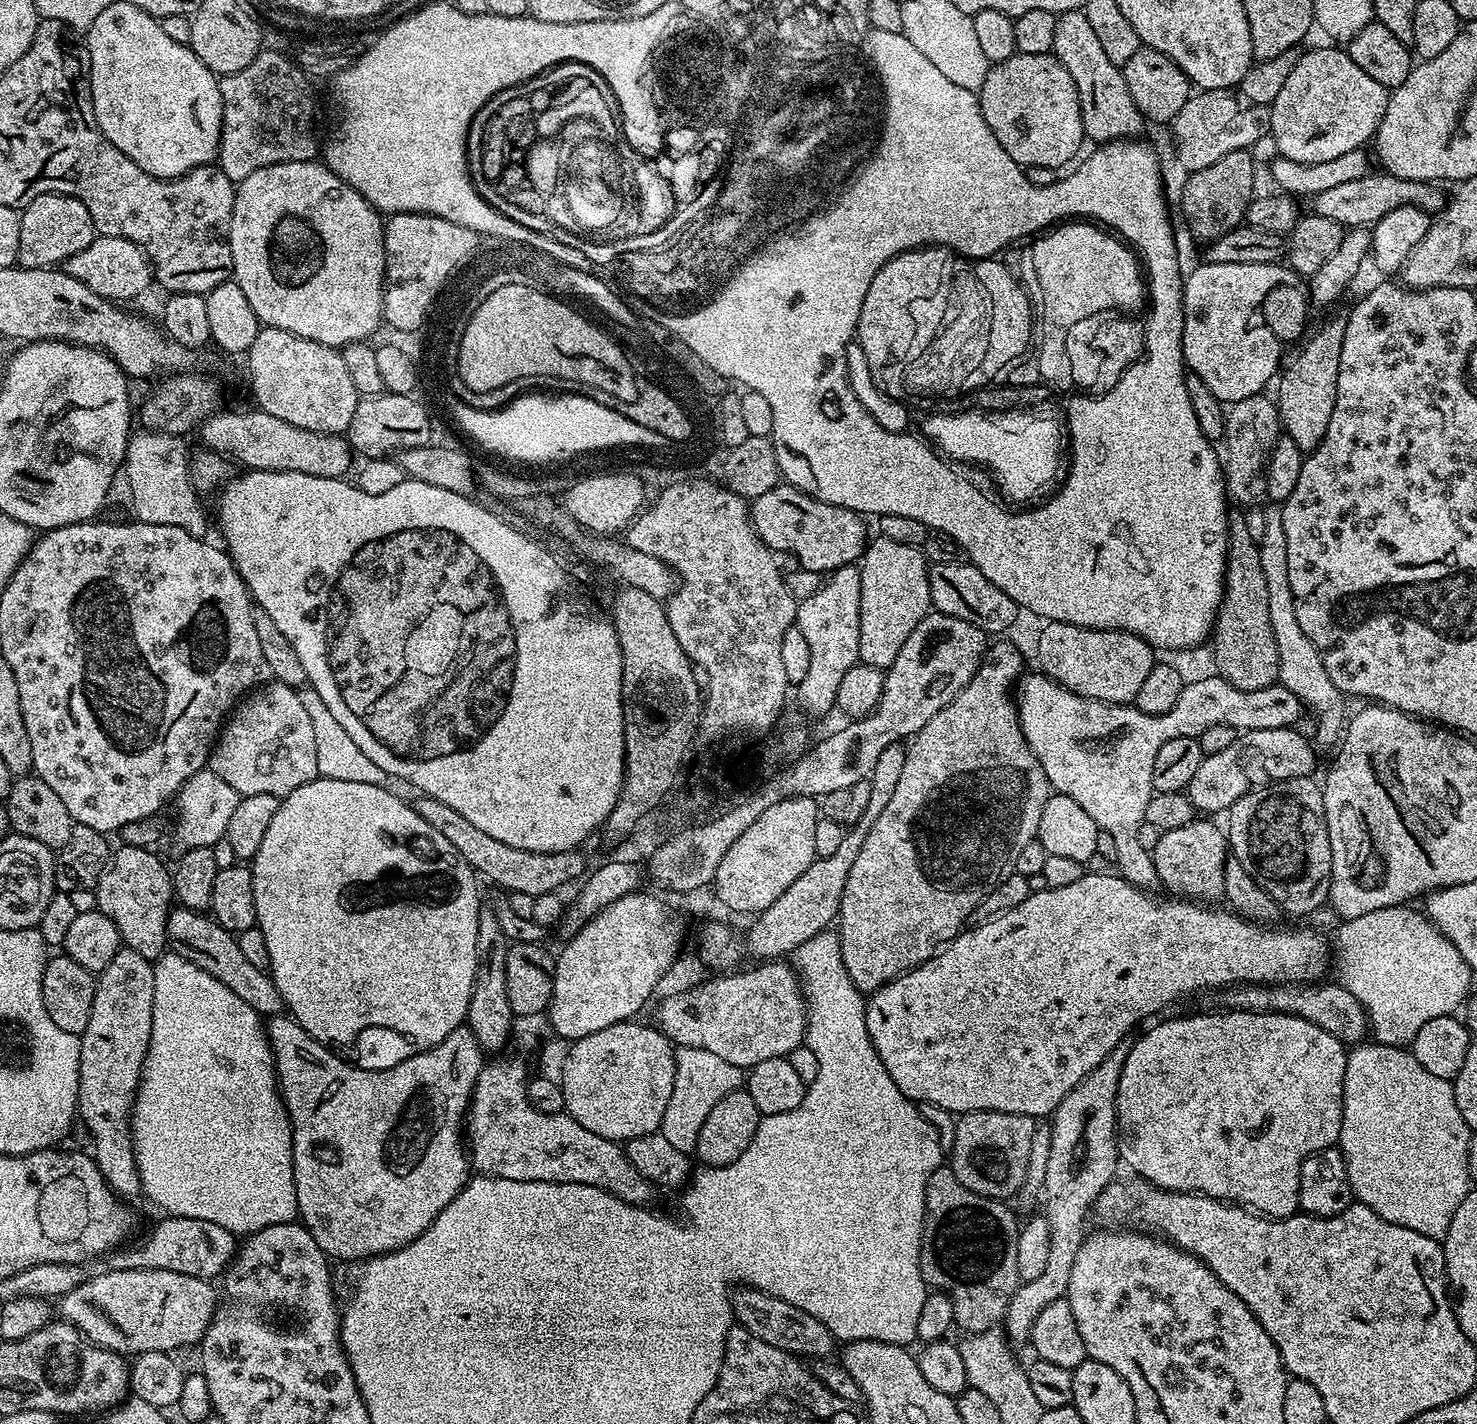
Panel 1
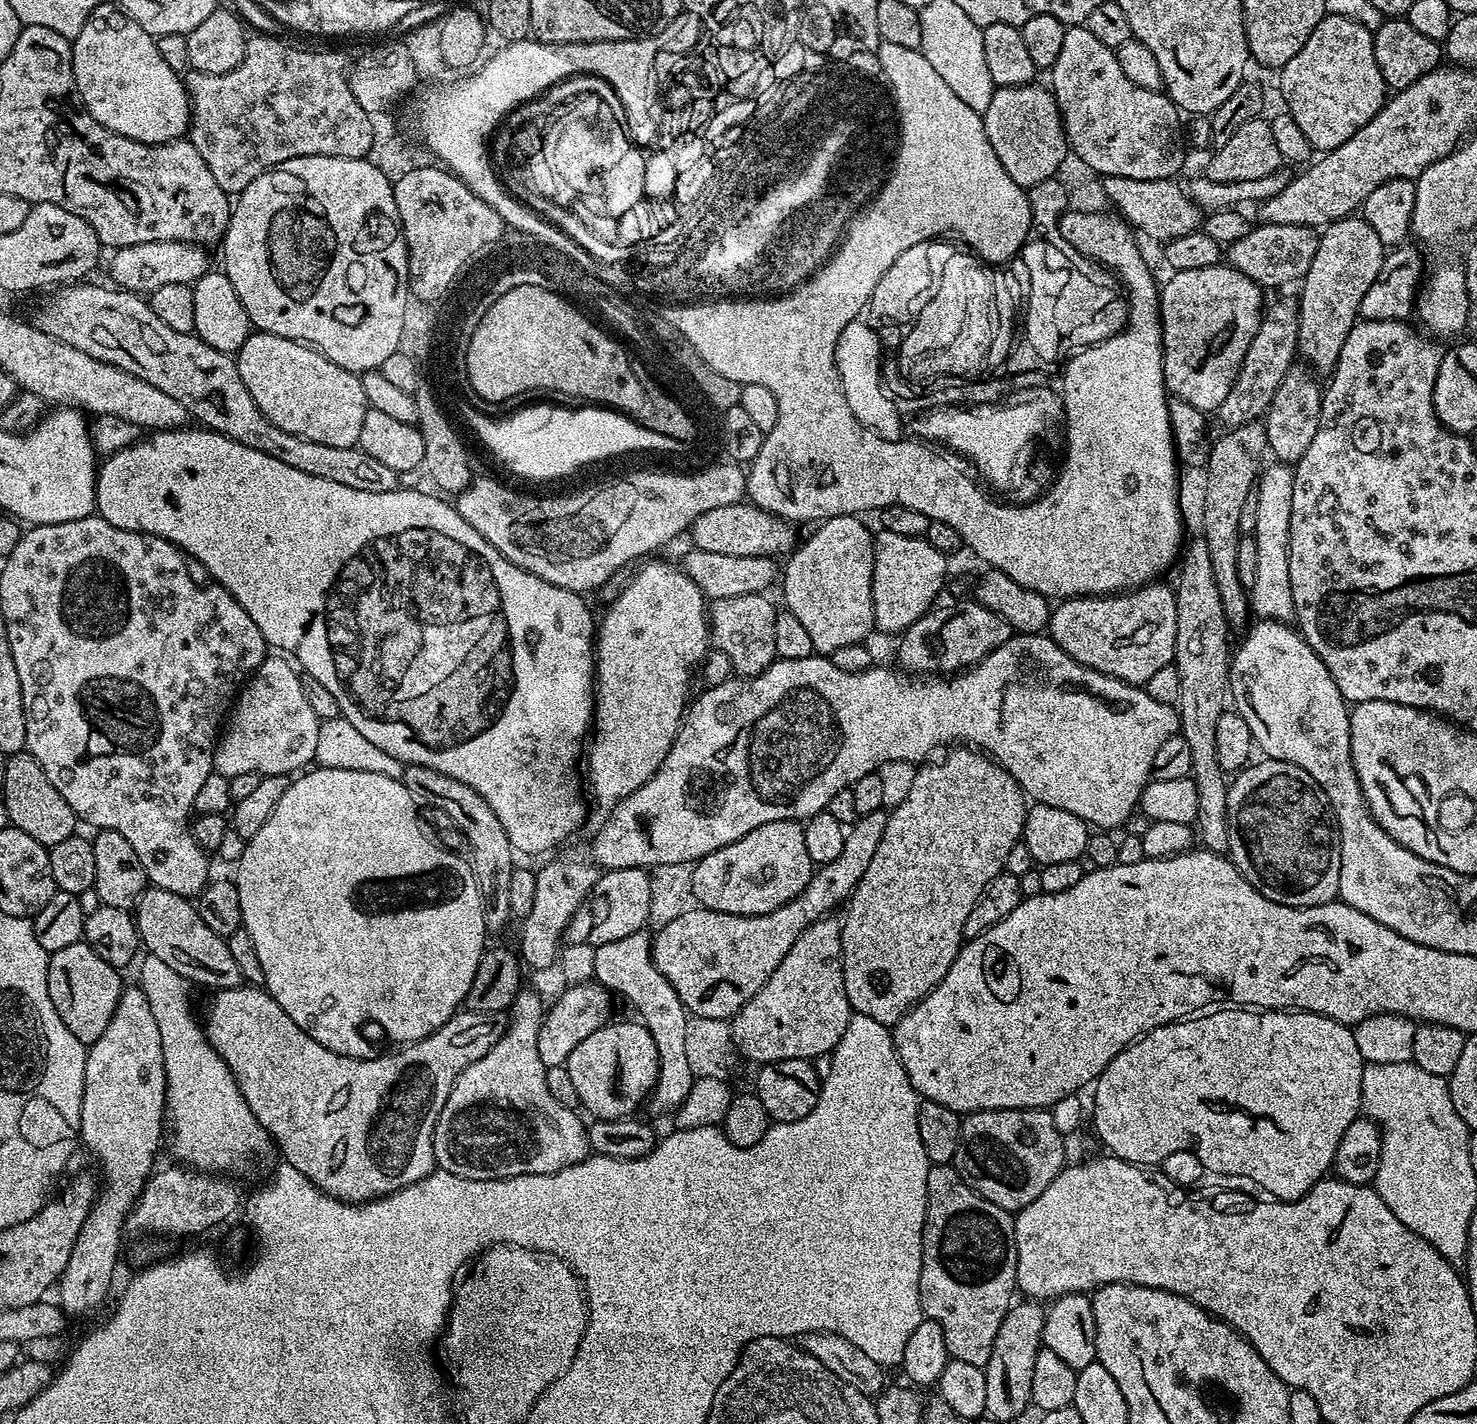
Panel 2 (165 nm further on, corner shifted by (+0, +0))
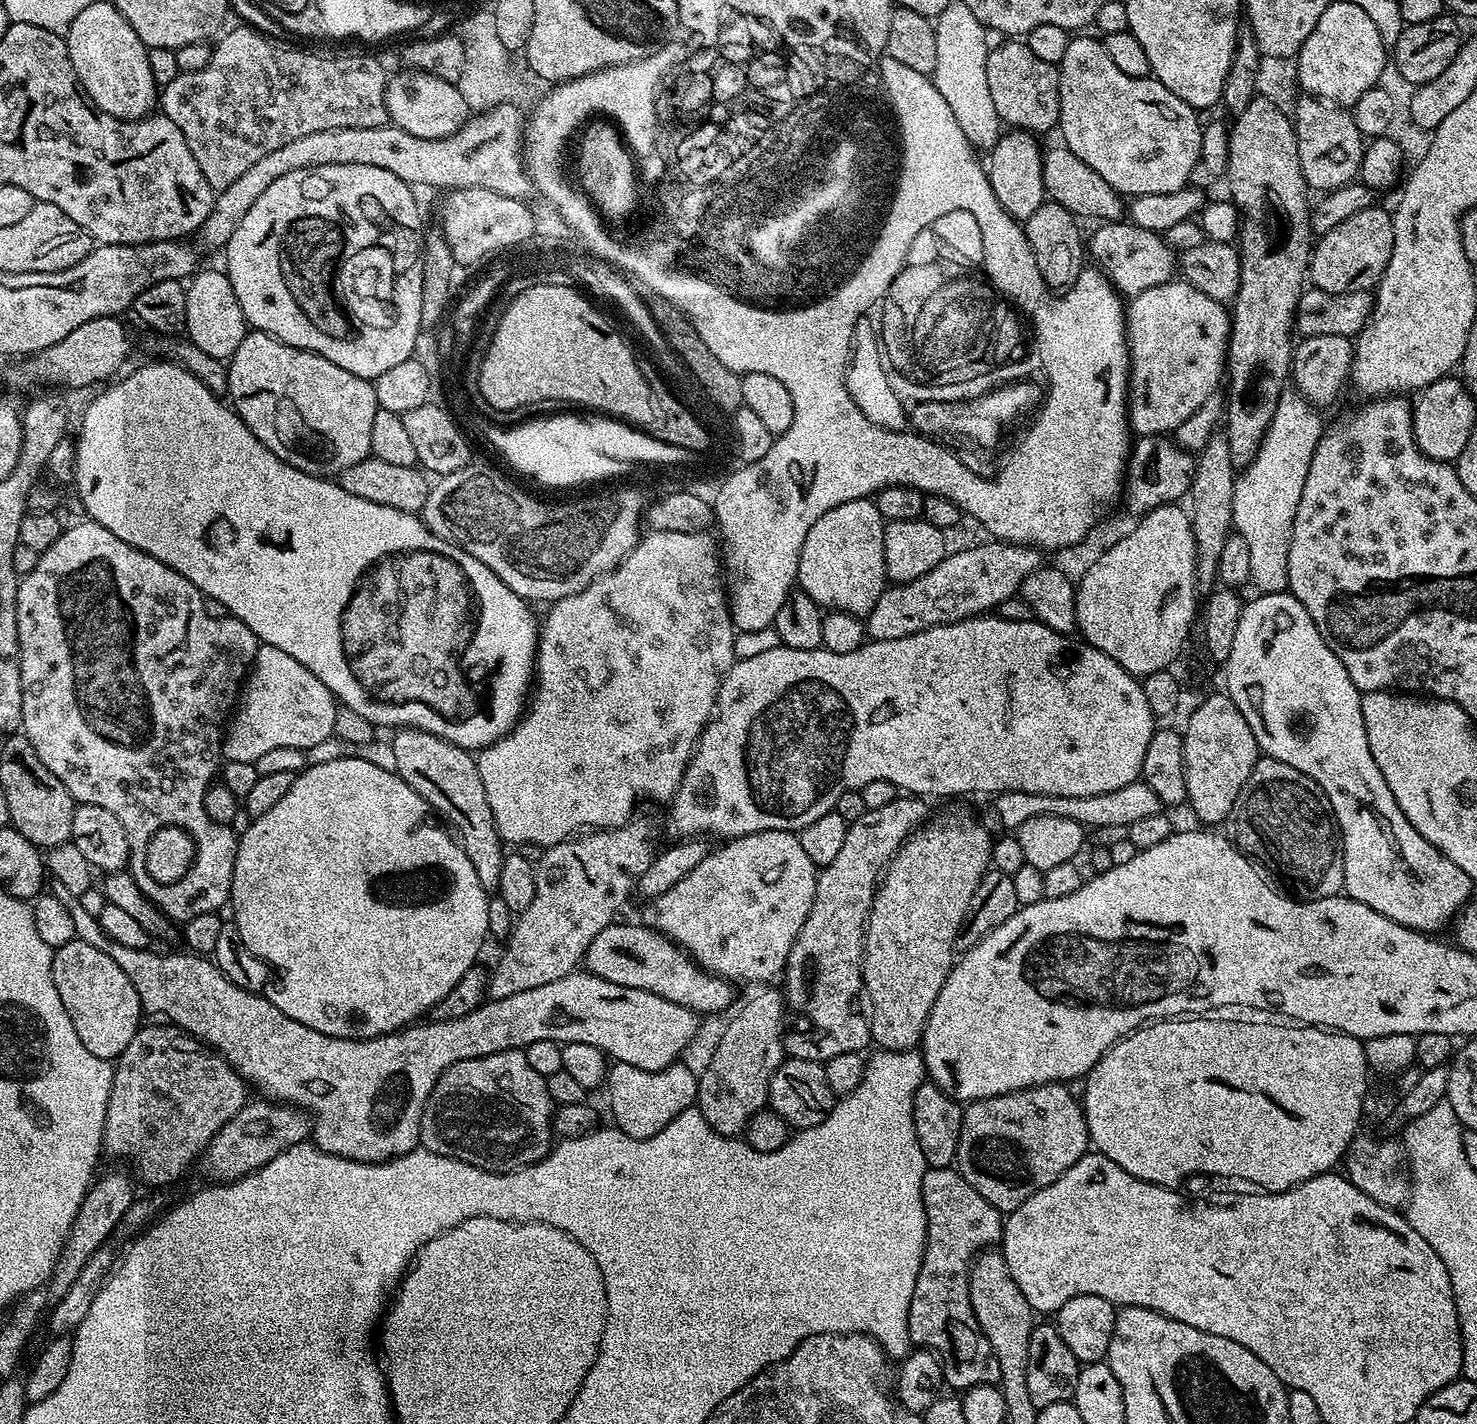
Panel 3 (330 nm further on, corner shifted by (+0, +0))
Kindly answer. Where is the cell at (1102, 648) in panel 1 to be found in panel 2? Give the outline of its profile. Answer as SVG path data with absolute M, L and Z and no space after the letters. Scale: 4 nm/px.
M1164 582L1133 588L1123 594L1074 596L1059 601L1053 607L1052 616L1048 620L1047 635L1082 666L1093 668L1127 684L1147 685L1149 678L1157 670L1162 670L1162 666L1173 663L1175 658L1175 634L1178 632L1178 623L1175 622L1176 594L1171 587L1167 588L1160 583Z

